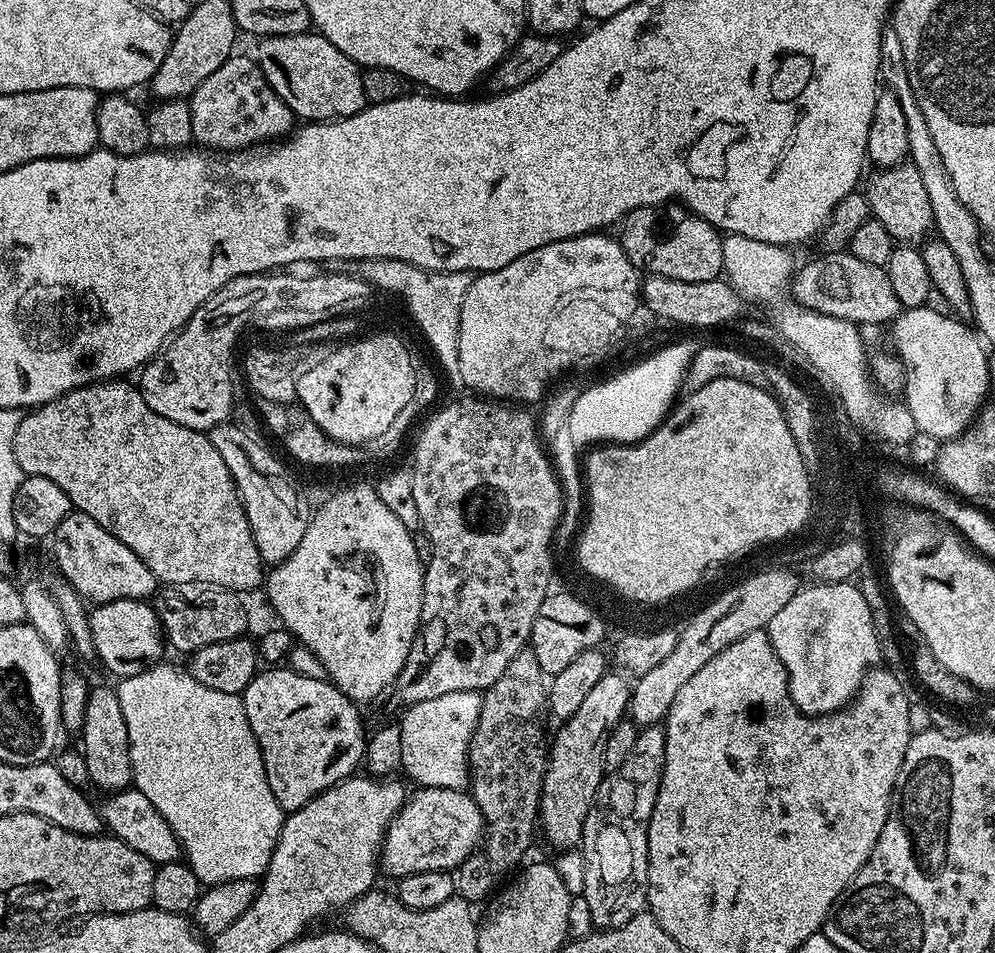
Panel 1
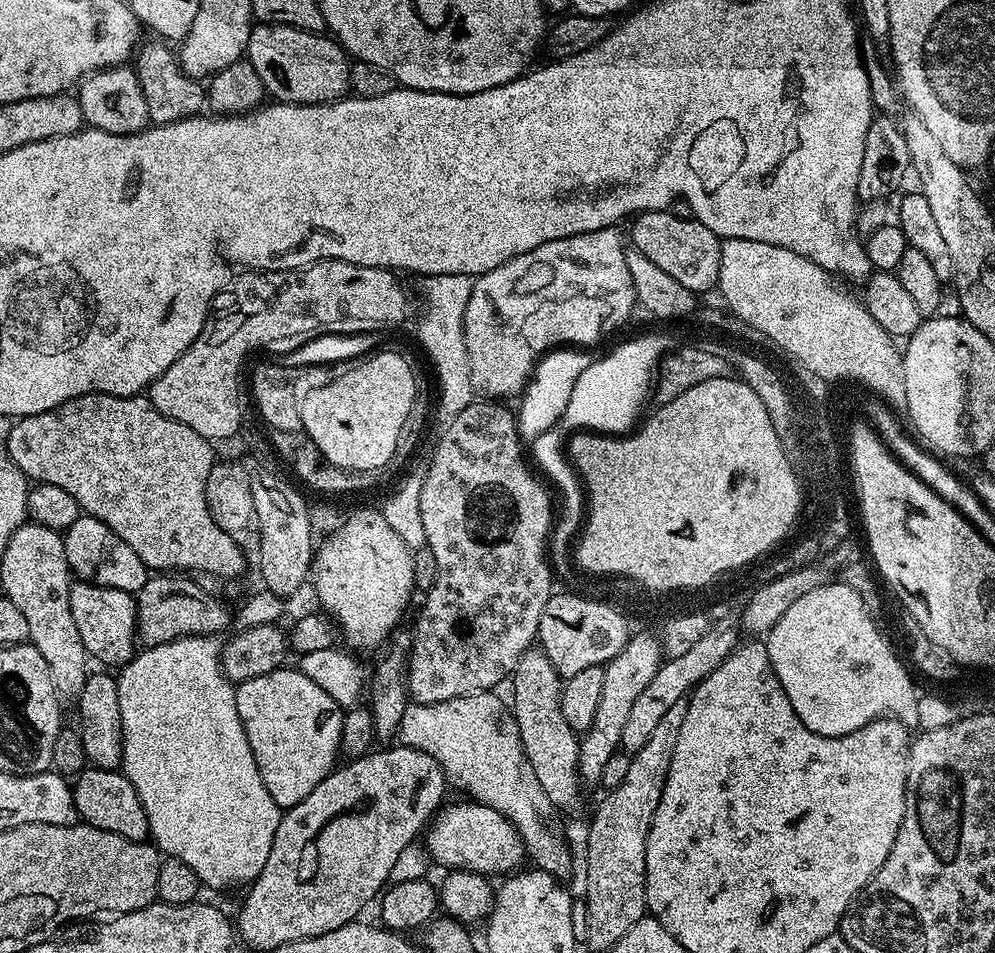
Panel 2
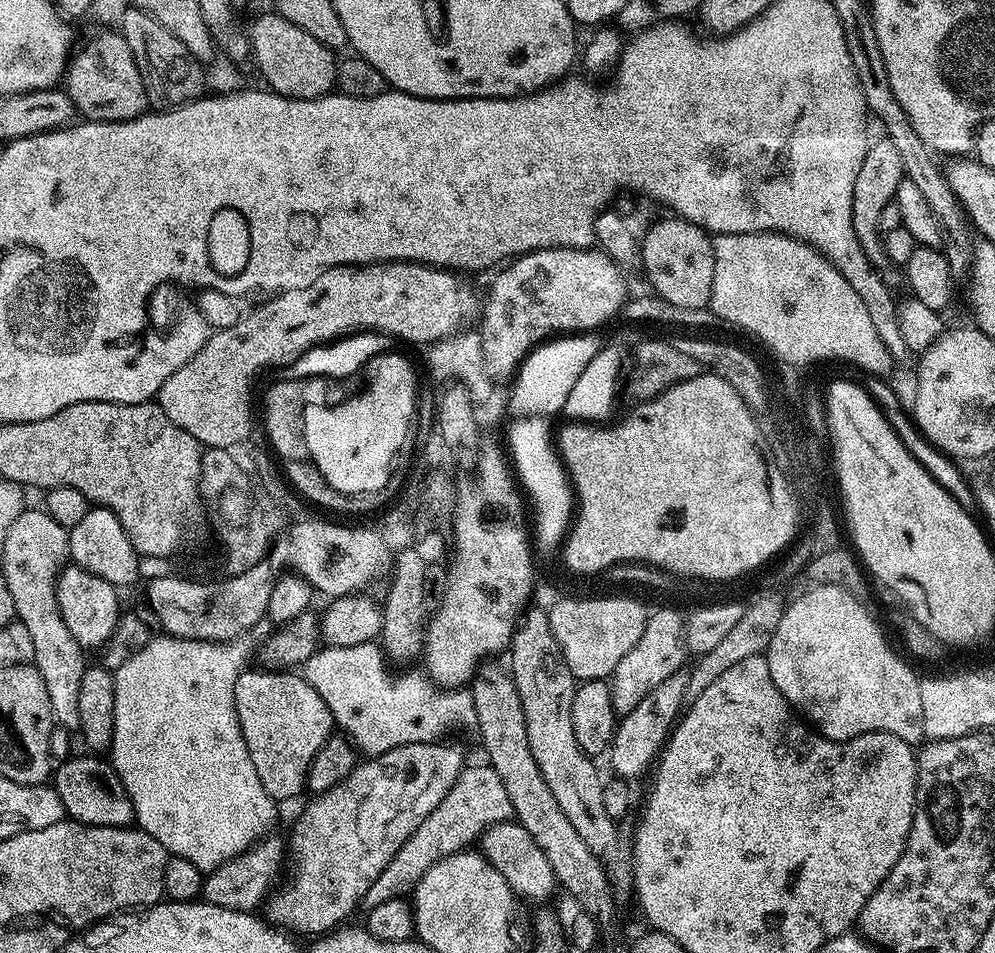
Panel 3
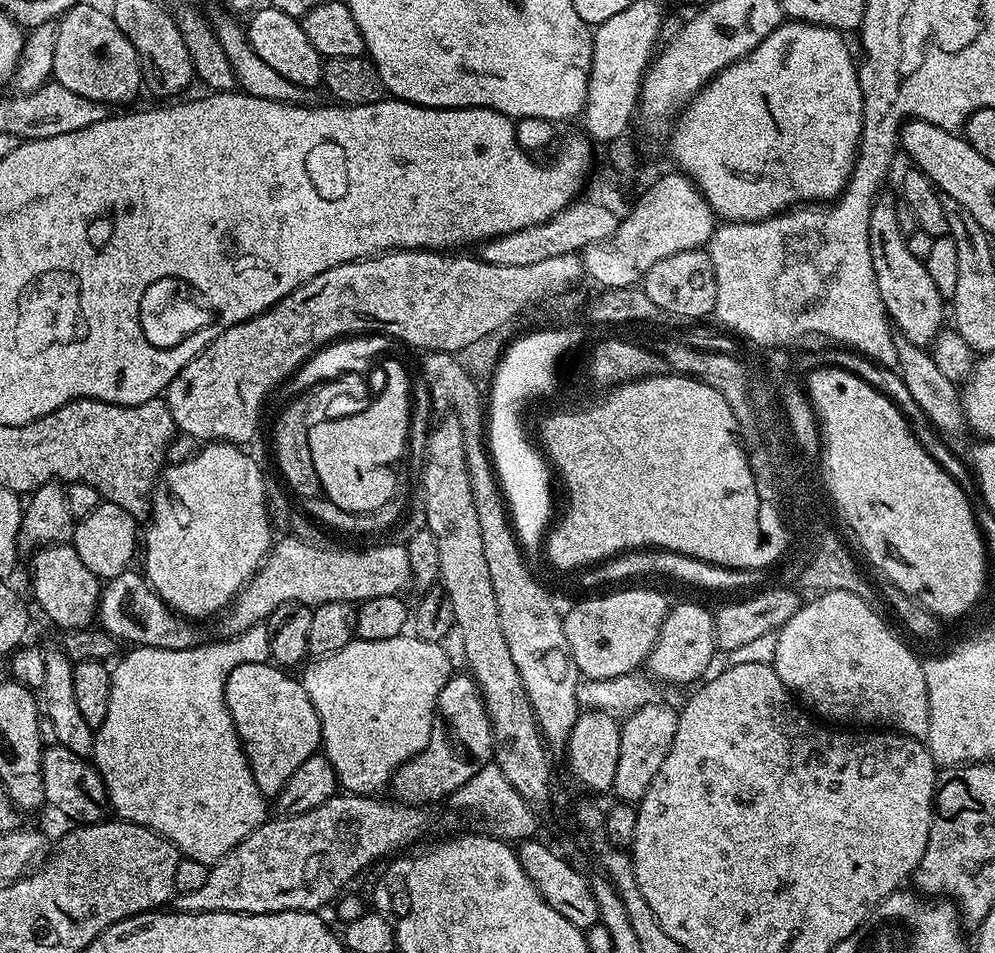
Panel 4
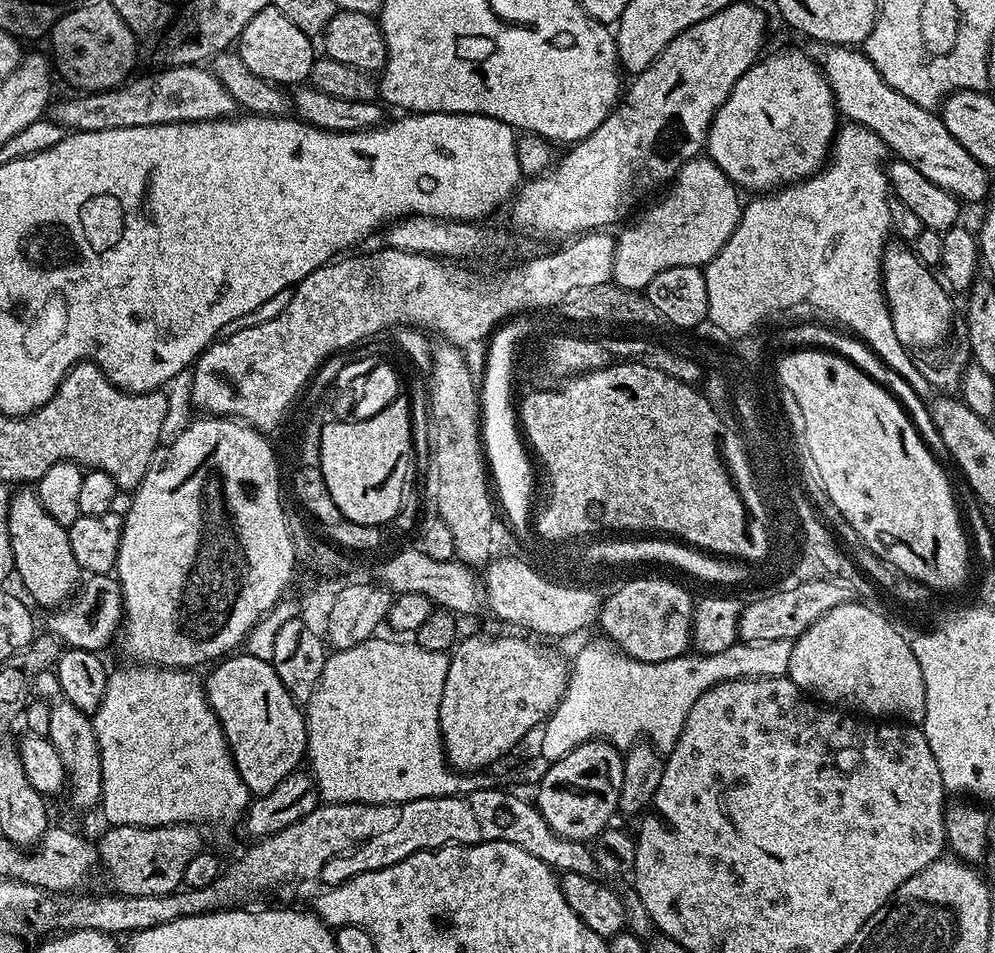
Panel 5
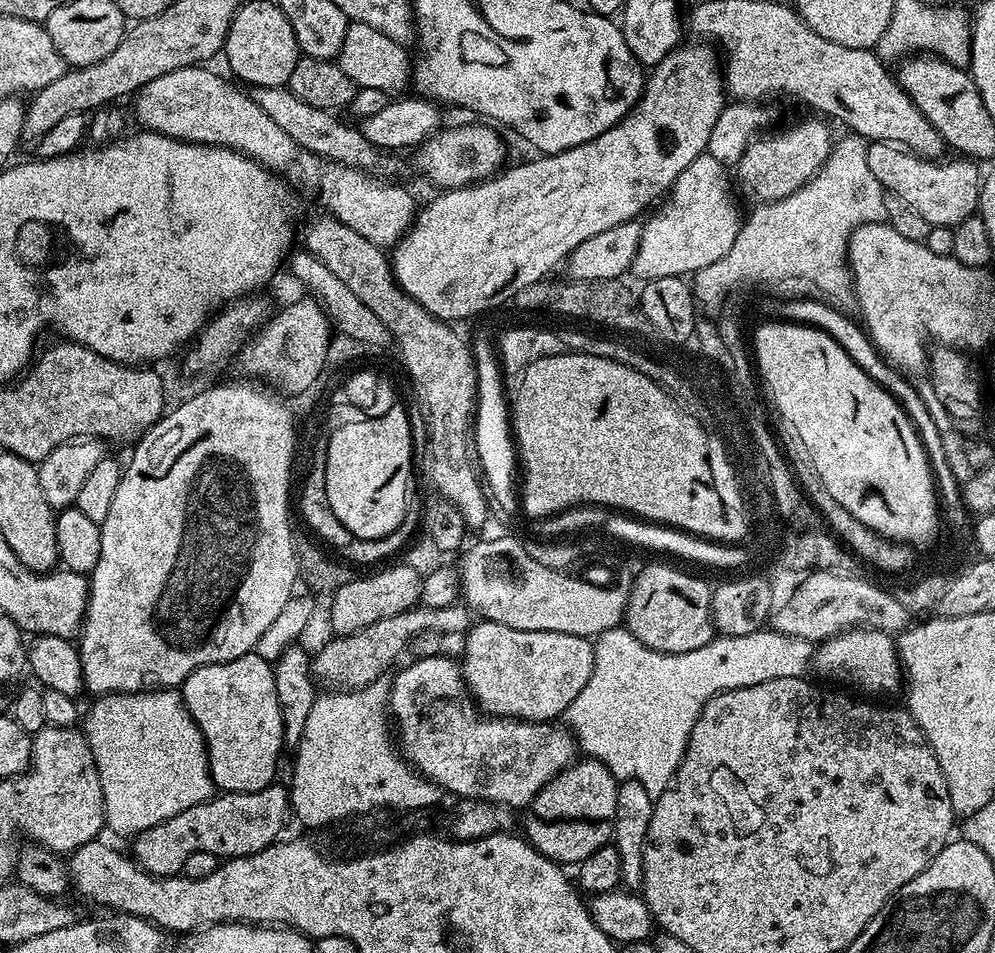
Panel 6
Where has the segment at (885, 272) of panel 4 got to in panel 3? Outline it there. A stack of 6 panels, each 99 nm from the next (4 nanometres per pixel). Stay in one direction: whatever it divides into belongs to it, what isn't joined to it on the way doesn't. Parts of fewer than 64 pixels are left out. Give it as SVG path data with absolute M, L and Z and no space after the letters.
M886 138L873 139L866 150L866 158L862 158L862 167L858 170L858 178L854 181L852 225L866 258L877 270L884 270L884 267L889 267L890 264L890 257L884 245L880 227L882 214L886 210L886 206L895 201L898 186L904 179L906 177L902 166L902 157L899 156L898 149L894 147L894 142L890 142Z

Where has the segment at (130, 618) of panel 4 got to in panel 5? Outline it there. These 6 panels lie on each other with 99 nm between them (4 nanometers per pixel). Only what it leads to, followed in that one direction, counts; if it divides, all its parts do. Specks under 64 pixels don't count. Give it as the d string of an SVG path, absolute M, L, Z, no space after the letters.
M89 575L68 597L66 603L51 613L47 631L60 639L61 645L99 653L108 643L113 643L124 619L124 599L115 575Z

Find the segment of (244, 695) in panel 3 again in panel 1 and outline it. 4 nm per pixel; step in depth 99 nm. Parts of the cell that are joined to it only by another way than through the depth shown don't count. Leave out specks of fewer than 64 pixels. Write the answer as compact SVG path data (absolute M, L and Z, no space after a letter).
M272 666L267 670L257 671L255 678L242 693L242 699L250 730L254 730L254 738L258 738L258 746L262 750L266 782L270 782L270 790L274 790L274 798L278 798L285 813L297 812L319 792L332 788L361 767L366 747L366 731L364 732L364 724L360 721L360 712L356 709L359 707L327 679L306 678L293 672L291 667Z

